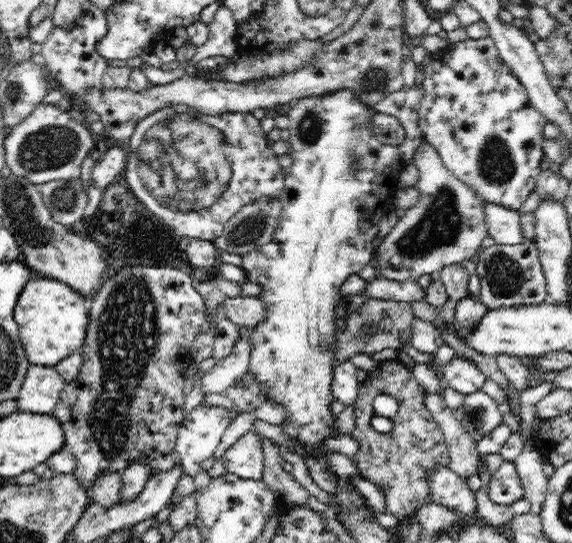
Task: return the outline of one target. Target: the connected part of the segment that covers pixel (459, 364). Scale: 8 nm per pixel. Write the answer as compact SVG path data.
M454 356L443 368L448 387L464 395L480 391L487 380L472 361Z

